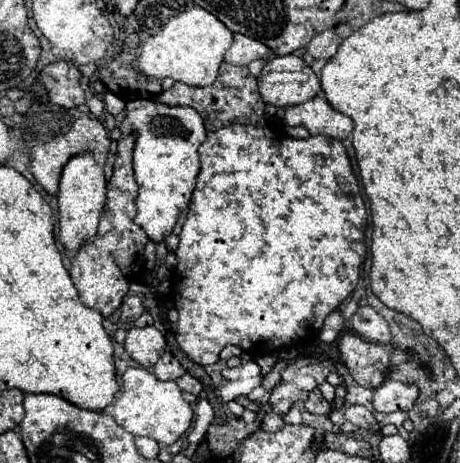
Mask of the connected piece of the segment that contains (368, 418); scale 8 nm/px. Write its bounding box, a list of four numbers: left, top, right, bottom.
[345,405,379,431]

